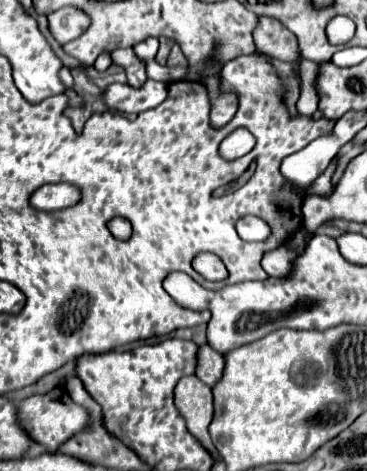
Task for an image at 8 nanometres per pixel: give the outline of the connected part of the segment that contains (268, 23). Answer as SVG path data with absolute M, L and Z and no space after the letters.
M258 16L258 26L254 32L254 42L258 52L282 60L282 62L298 62L300 48L296 44L296 36L280 24L280 20L272 20L270 16Z

